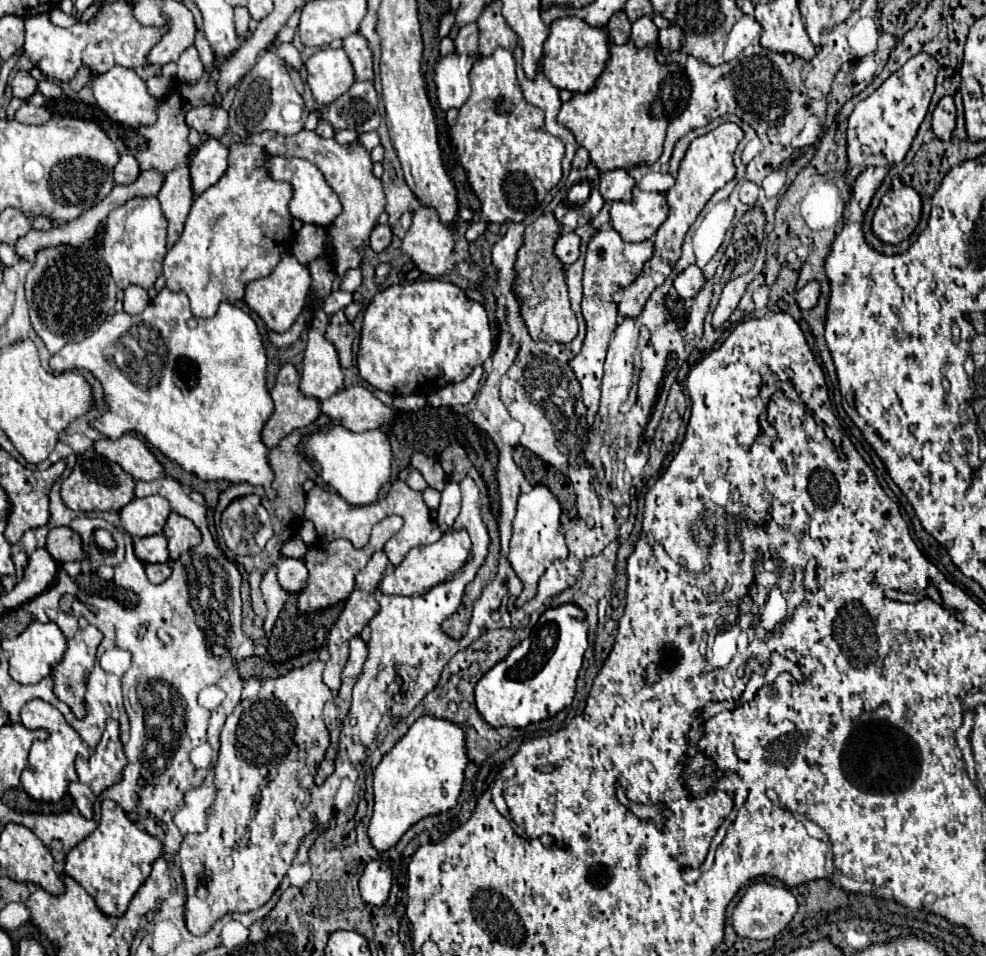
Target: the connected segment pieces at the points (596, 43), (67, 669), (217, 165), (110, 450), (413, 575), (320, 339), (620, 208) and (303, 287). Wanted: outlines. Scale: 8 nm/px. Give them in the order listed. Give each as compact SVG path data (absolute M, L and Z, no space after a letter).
M564 17L550 25L550 35L544 45L544 51L546 51L546 55L542 59L542 73L552 81L554 87L568 89L572 93L588 93L596 87L600 73L606 69L606 63L610 57L610 41L608 41L608 33L604 33L604 29L590 27L586 21L582 21L578 17Z
M80 617L78 623L80 623L80 627L78 627L76 635L72 639L68 639L68 647L66 647L66 653L64 653L62 661L52 667L52 679L54 679L54 695L60 701L64 701L78 719L82 719L86 715L86 711L84 711L86 681L88 681L88 675L92 673L94 659L96 659L96 649L102 641L102 633L96 627L92 627L84 617Z
M208 139L196 151L190 163L190 179L194 197L202 195L208 187L212 187L226 171L228 163L228 149L218 139Z
M122 435L120 439L100 439L94 443L96 451L110 461L116 461L136 481L154 481L164 477L164 465L154 457L146 443L136 435Z
M448 531L442 535L442 539L438 539L432 545L422 545L422 547L414 547L406 559L392 571L386 573L380 581L380 593L384 595L422 595L426 593L430 587L442 583L448 575L456 573L468 559L470 553L470 537L466 531Z
M316 309L308 329L308 347L302 361L300 391L308 397L316 397L318 401L332 397L342 387L344 379L338 353L334 345L324 339L326 327L328 315L324 309Z
M634 189L632 201L614 201L610 207L612 227L628 243L646 241L668 217L668 203L662 193Z
M286 255L268 277L248 283L244 301L254 313L258 313L262 317L262 321L268 325L268 329L272 329L276 333L284 333L294 325L294 321L302 313L308 291L310 291L310 283L312 283L312 277L310 277L308 267L300 265L294 255Z

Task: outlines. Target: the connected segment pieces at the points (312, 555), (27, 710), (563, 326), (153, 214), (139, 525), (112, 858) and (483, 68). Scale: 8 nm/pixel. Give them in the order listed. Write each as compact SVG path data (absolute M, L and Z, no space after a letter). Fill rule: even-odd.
M398 515L382 519L378 525L374 525L372 537L370 537L368 545L364 545L362 549L354 549L350 545L350 541L346 541L346 539L336 539L336 541L330 541L330 543L320 543L316 547L310 547L310 551L304 557L304 563L306 563L308 571L310 571L310 579L308 579L308 587L298 597L298 611L302 615L312 615L312 613L322 611L322 609L326 609L326 607L330 607L330 605L334 605L338 601L346 601L348 595L354 589L356 573L362 567L366 567L366 563L370 561L370 557L376 551L384 549L386 541L390 537L394 537L402 529L402 525L404 525L404 521Z
M42 699L28 701L22 707L22 711L20 711L20 721L28 729L46 729L48 731L48 739L46 741L36 741L32 745L30 757L28 757L30 769L22 771L20 785L32 799L54 801L56 803L56 801L60 801L64 797L68 785L78 779L76 769L74 769L76 757L80 755L80 757L88 759L90 757L89 750L82 743L82 739L78 737L78 733L66 723L64 715L56 707L52 707L50 703L46 703Z
M546 211L532 225L526 227L524 245L518 251L518 259L516 259L518 279L514 291L522 301L520 307L522 317L534 339L570 343L578 333L578 323L570 307L564 265L560 265L560 259L554 253L554 245L560 239L560 233L562 233L562 225L556 221L556 217L552 217L552 211ZM526 245L528 245L528 255L526 255Z
M134 197L116 207L106 219L104 233L104 261L110 267L118 289L140 285L148 289L162 273L162 259L166 255L166 217L160 209L158 197Z
M160 495L136 499L126 507L122 507L120 511L122 527L132 537L148 537L148 535L162 533L168 515L170 515L170 505Z
M104 799L98 829L70 849L66 855L66 873L96 899L102 913L122 915L160 855L162 843L146 831L138 829L122 811L122 807L110 799Z
M496 49L490 57L480 57L470 71L472 95L460 107L458 121L450 131L460 163L466 169L468 181L482 203L482 221L522 221L542 203L544 195L554 185L558 185L562 177L562 141L544 129L544 113L538 107L524 101L514 67L514 57L508 49Z

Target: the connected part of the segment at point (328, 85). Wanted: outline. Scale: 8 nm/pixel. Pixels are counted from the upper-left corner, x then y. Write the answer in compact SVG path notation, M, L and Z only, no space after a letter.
M326 47L326 49L316 51L316 53L306 61L306 71L308 71L306 81L308 81L310 89L312 89L312 95L314 95L316 103L318 103L318 109L320 109L320 105L328 105L328 101L336 101L336 97L340 97L340 93L346 93L346 91L354 85L354 81L356 81L356 79L354 79L354 73L352 73L352 63L348 61L348 55L344 53L344 49L330 49L330 47Z

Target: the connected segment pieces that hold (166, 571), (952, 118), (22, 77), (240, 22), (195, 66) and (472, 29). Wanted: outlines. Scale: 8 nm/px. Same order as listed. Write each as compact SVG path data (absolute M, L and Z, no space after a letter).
M146 565L146 575L152 583L164 583L168 577L170 577L172 569L170 565Z
M944 95L940 99L940 103L934 109L932 115L932 131L936 133L938 139L948 141L952 131L956 127L956 107L954 107L954 99L950 95Z
M18 71L10 83L14 97L30 97L36 91L36 85L38 81L28 71Z
M236 7L236 31L242 37L248 31L248 23L250 23L250 13L246 7Z
M188 47L188 49L180 55L180 59L178 59L176 79L178 79L180 83L192 85L192 83L200 81L202 75L204 75L204 67L202 67L202 61L200 61L200 57L198 57L196 47Z
M476 23L464 25L456 35L454 43L456 43L456 53L478 55L478 25Z

